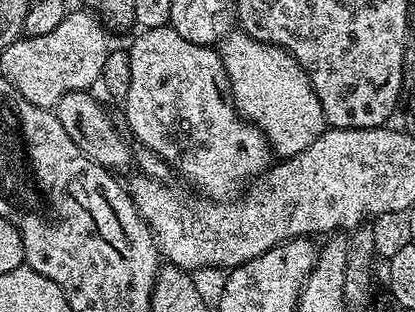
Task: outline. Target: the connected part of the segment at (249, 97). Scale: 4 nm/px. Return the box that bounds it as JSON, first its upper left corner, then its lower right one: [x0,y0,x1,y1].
[220,31,327,159]

